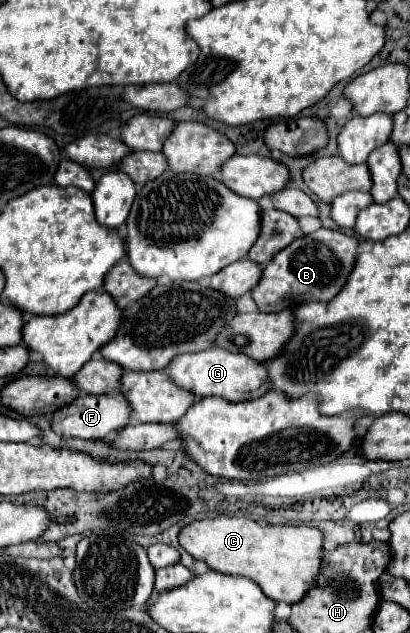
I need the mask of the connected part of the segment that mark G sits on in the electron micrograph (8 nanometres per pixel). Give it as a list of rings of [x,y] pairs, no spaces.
[[[209,348],[195,354],[179,354],[173,362],[165,368],[173,382],[197,396],[221,396],[225,400],[251,400],[263,396],[269,390],[269,376],[267,366],[263,362],[255,362],[249,356],[227,352],[225,348]]]

